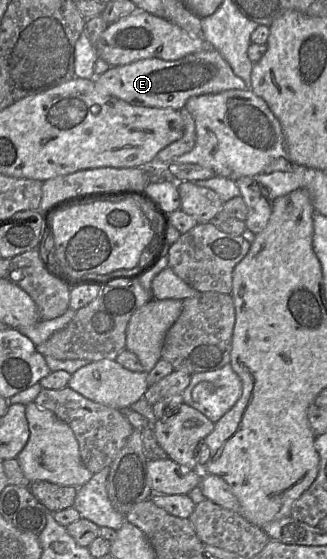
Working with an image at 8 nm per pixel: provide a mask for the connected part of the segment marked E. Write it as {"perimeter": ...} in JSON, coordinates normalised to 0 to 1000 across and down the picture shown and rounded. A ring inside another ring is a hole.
{"perimeter":[[[630,84],[544,107],[450,104],[336,120],[303,136],[287,132],[281,141],[303,166],[355,174],[401,188],[535,197],[560,193],[572,179],[590,172],[706,159],[765,161],[749,147],[719,134],[676,97],[648,84]]]}

